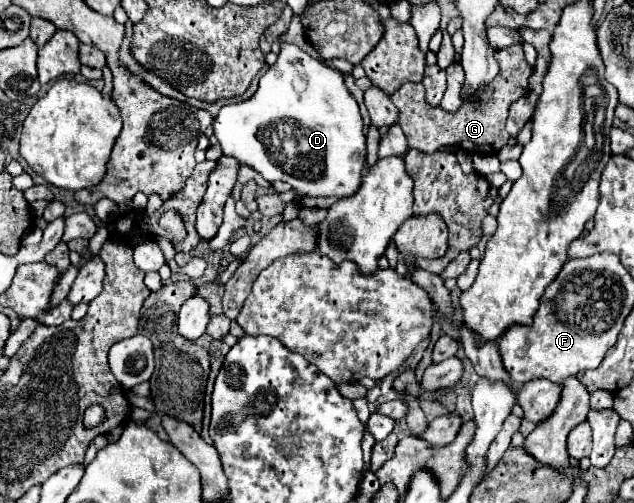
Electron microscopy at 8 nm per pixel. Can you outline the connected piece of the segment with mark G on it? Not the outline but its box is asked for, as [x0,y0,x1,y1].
[392,45,532,155]

